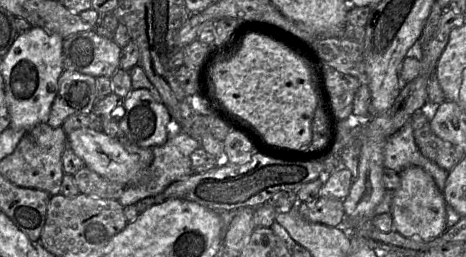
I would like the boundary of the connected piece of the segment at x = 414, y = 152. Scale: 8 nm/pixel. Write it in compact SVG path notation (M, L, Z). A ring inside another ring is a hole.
M411 118L385 144L383 164L398 174L412 166L421 167L434 179L443 192L449 172L425 157L419 150L413 134Z

